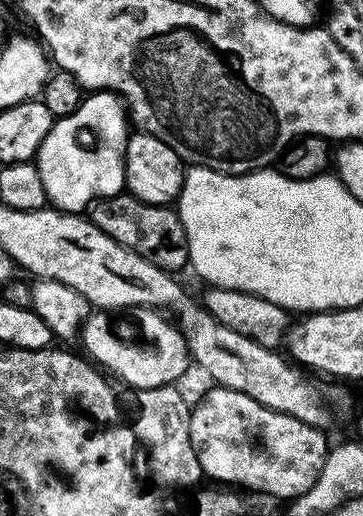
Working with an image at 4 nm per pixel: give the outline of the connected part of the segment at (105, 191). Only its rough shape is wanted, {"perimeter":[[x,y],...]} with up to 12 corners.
{"perimeter":[[86,94],[35,162],[46,200],[81,213],[125,187],[127,108]]}

